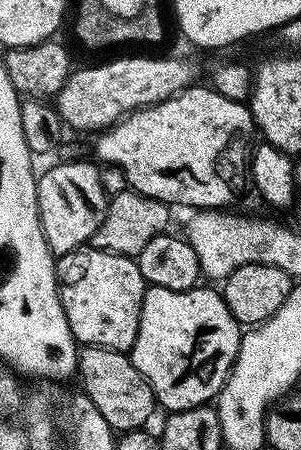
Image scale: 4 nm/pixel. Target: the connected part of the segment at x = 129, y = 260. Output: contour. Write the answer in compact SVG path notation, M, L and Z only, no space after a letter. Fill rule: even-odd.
M93 247L73 249L56 261L58 294L79 346L99 345L121 353L133 349L138 334L142 297L148 288L133 257L100 251Z

